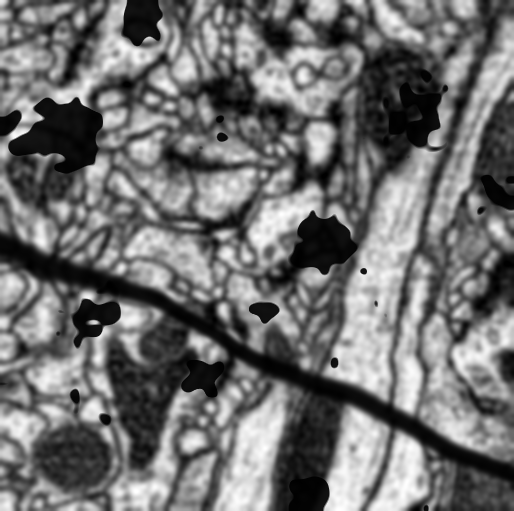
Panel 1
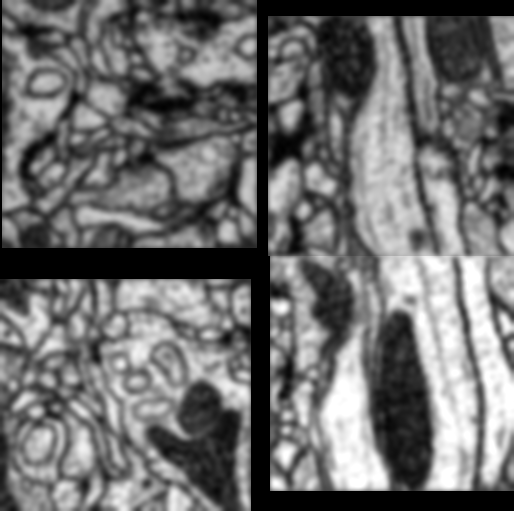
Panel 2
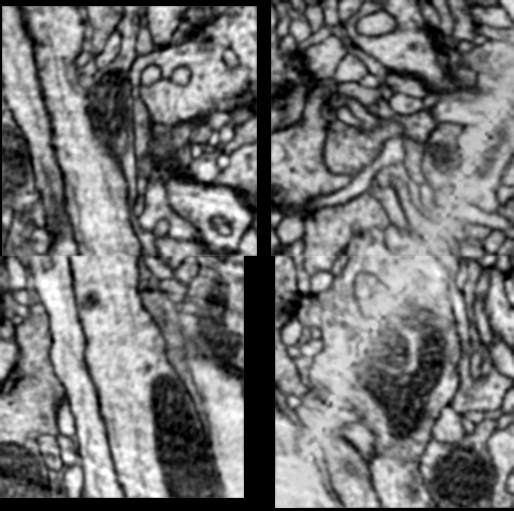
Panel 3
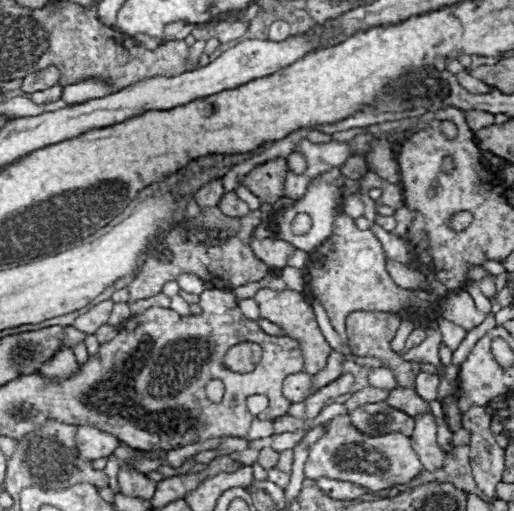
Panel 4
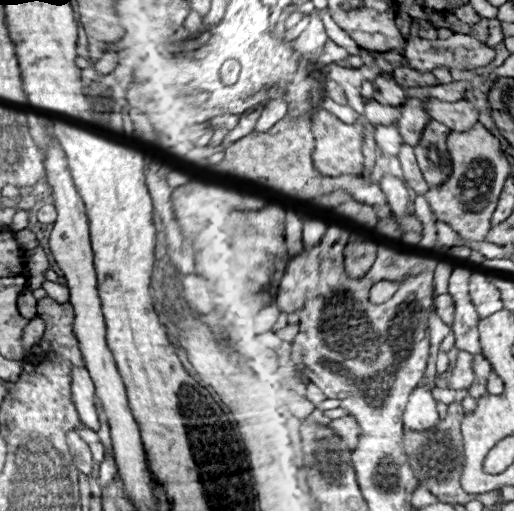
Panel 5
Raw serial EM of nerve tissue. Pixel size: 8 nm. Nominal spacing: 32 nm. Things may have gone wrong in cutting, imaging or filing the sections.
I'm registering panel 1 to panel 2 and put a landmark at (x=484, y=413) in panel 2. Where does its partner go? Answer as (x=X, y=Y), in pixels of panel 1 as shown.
(x=378, y=486)

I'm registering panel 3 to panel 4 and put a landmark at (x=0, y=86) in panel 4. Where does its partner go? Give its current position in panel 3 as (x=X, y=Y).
(x=55, y=491)

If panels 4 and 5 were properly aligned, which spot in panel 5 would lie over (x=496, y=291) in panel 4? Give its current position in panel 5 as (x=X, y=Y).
(x=294, y=10)

